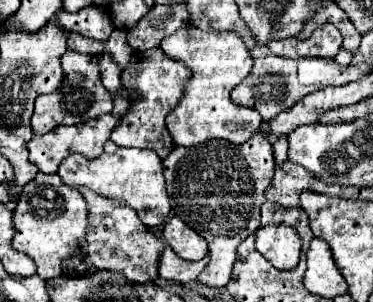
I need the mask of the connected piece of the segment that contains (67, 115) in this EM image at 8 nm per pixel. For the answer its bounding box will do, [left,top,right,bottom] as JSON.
[32,49,114,135]

